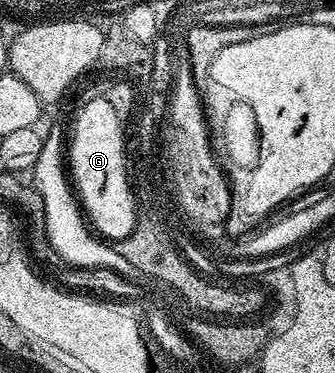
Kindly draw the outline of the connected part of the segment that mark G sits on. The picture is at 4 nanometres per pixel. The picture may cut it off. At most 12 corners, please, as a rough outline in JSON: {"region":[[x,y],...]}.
{"region":[[89,101],[69,136],[69,176],[90,227],[134,230],[119,124]]}

